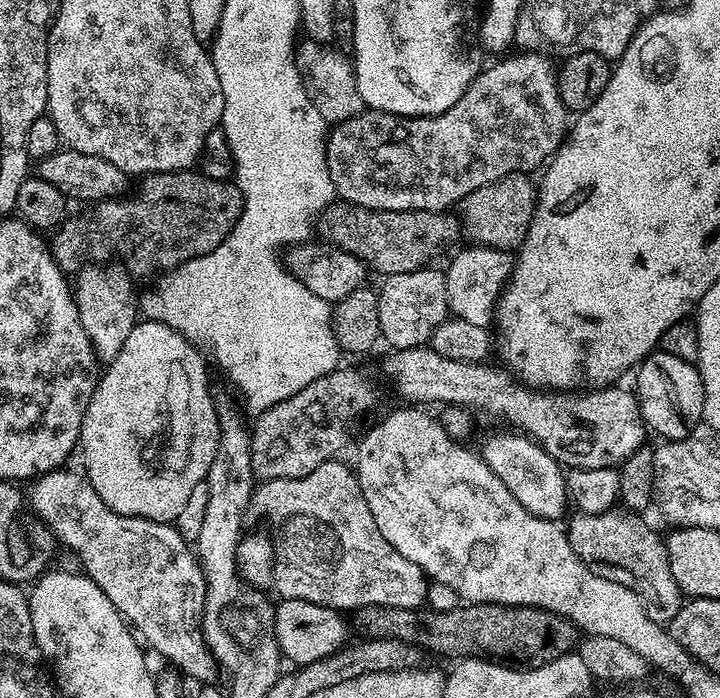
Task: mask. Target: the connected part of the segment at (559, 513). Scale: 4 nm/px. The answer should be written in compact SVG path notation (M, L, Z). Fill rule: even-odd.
M512 430L504 431L508 432L500 432L485 442L482 449L484 464L490 466L498 478L502 478L506 490L510 490L510 494L518 498L526 510L530 510L530 514L543 520L563 521L564 511L570 508L565 469L554 458L550 458L550 454L546 454L546 450L535 440Z

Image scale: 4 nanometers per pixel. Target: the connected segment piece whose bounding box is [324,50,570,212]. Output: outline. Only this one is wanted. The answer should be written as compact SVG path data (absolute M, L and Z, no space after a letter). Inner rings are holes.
M540 50L520 55L524 56L509 55L504 58L509 60L493 68L485 67L473 78L462 98L437 116L395 116L389 112L365 110L335 125L328 133L324 149L337 197L383 212L443 212L455 209L462 198L490 182L498 182L498 178L515 172L532 174L535 168L543 169L564 142L570 128L570 113L560 97L558 68L553 57Z

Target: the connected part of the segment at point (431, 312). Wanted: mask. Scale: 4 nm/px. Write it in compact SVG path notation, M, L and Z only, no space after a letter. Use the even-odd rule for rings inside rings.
M429 266L406 274L390 274L383 283L378 288L378 326L383 343L388 343L392 350L425 347L434 330L450 316L444 272Z

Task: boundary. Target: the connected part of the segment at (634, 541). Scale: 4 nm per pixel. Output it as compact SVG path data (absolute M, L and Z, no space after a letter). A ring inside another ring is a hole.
M617 506L602 514L593 516L576 514L573 517L573 520L569 519L566 524L568 541L586 567L594 570L594 574L598 574L602 578L610 578L610 582L618 582L622 586L634 590L634 594L638 594L638 598L644 600L644 604L648 608L648 616L656 623L667 625L668 621L675 618L680 608L684 607L686 600L678 582L674 580L674 574L671 573L670 558L665 541L643 520L645 518L643 515L629 512L623 506Z

